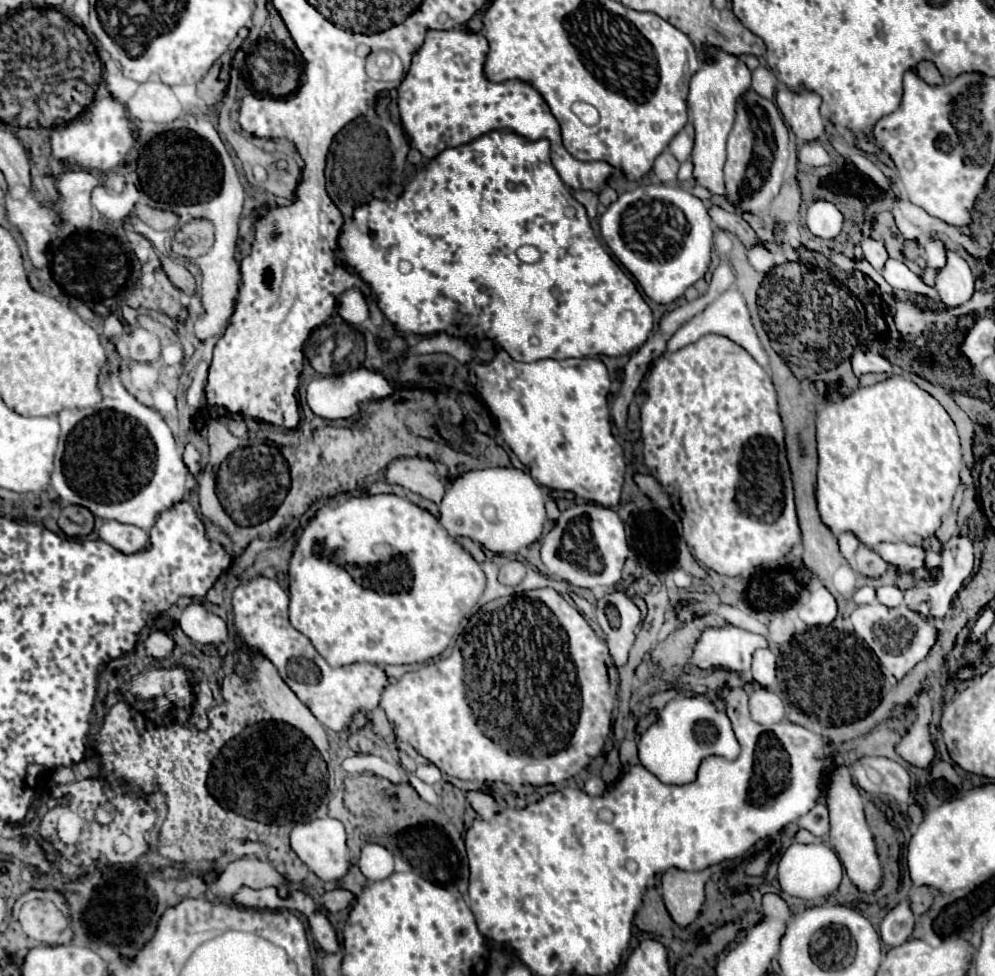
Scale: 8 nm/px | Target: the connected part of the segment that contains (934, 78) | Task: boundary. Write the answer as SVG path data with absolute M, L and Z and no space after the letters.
M922 62L922 64L918 64L916 70L918 70L918 76L920 76L924 82L932 84L932 86L944 82L942 74L940 74L940 72L934 68L934 64L930 64L930 62Z

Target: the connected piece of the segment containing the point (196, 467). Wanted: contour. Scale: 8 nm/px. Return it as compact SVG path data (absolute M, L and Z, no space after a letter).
M188 444L186 446L186 452L184 452L184 462L188 464L188 468L190 468L190 472L192 474L198 474L200 472L200 454L194 450L194 446L192 444Z

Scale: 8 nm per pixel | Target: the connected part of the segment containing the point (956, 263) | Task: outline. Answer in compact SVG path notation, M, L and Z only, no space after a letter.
M950 250L950 260L946 262L946 268L938 274L936 290L940 300L950 308L962 306L974 294L974 276L968 264L954 250Z

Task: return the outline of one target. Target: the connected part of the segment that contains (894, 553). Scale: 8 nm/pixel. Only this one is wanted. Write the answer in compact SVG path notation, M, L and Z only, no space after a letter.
M882 544L878 548L878 554L890 564L896 566L900 572L912 574L916 578L930 578L938 580L940 570L928 570L924 562L924 548L922 546L912 546L912 544Z

